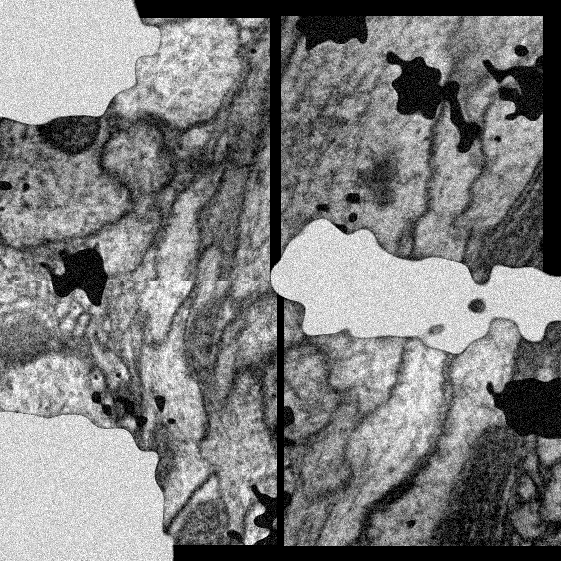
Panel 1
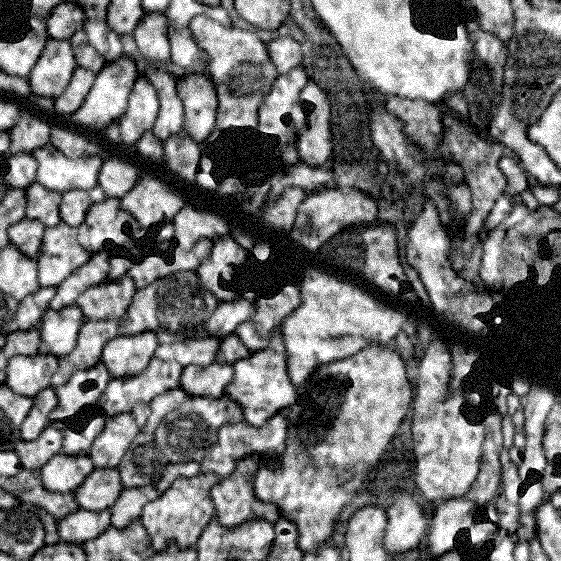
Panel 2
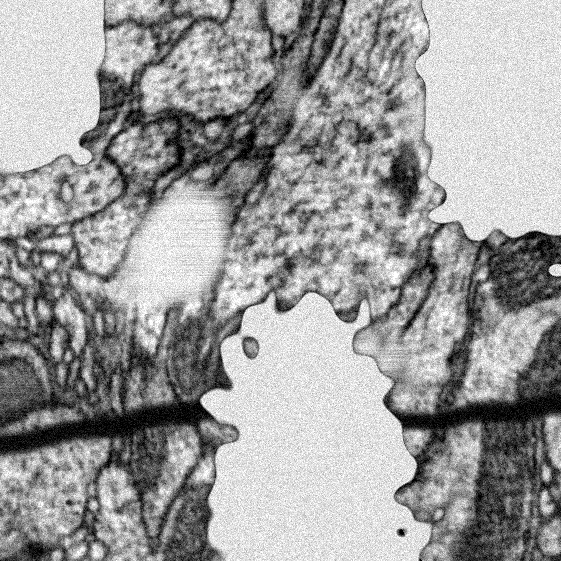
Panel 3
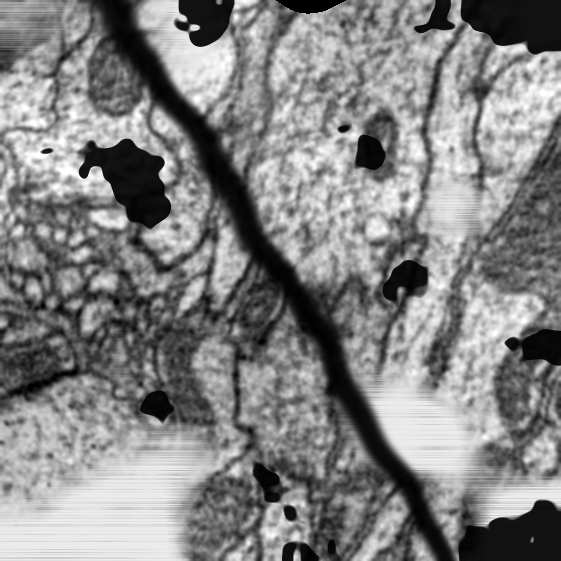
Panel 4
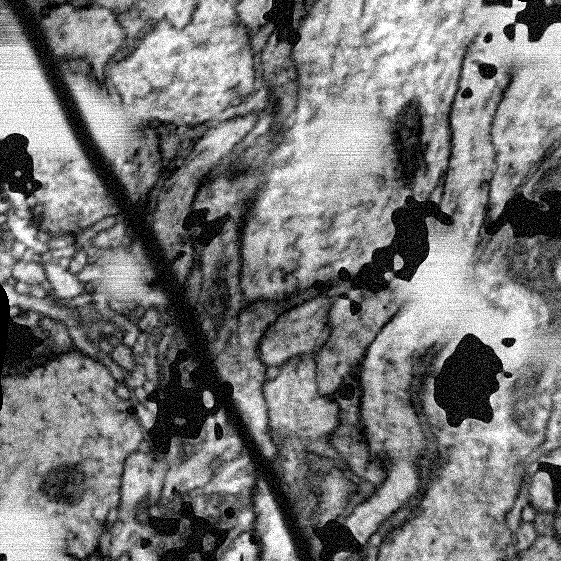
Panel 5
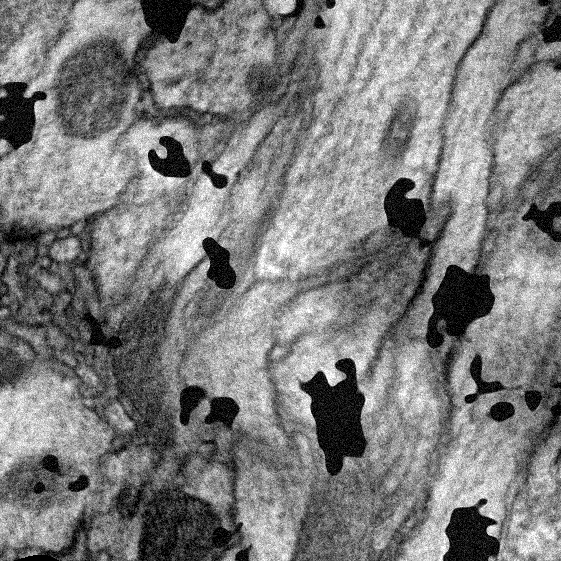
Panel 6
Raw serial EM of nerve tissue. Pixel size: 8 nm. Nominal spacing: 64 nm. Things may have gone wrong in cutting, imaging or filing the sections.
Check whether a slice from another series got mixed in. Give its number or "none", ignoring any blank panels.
2

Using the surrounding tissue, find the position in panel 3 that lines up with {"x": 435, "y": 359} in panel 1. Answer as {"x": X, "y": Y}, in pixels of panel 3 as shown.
{"x": 429, "y": 391}

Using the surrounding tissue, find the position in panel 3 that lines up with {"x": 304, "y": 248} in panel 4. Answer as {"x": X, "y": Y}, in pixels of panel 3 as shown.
{"x": 316, "y": 252}

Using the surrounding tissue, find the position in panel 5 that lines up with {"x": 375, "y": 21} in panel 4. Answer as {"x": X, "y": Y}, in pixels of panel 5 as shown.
{"x": 396, "y": 17}

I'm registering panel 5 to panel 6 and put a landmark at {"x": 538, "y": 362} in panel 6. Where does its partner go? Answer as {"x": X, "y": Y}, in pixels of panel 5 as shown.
{"x": 516, "y": 397}

